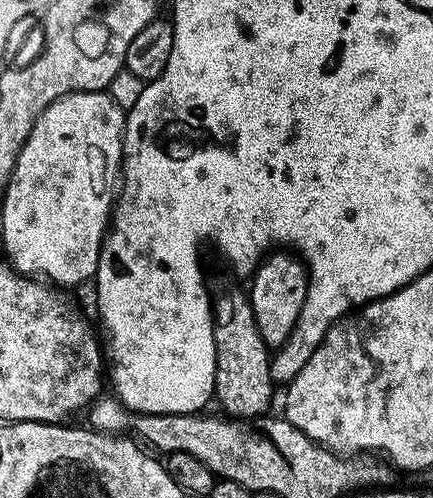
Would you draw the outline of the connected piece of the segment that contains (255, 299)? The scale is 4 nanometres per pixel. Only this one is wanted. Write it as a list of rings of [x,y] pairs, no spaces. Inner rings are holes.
[[[286,250],[271,251],[254,269],[248,295],[252,302],[252,314],[256,314],[256,326],[260,326],[260,338],[264,338],[267,348],[281,348],[292,330],[297,328],[298,319],[304,310],[309,281],[306,265],[297,255]]]

